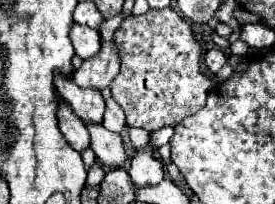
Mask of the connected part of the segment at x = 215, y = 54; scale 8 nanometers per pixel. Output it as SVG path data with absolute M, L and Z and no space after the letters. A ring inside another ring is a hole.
M212 48L212 50L206 52L204 62L206 62L206 66L216 74L216 72L218 72L226 62L228 62L228 56L226 56L220 48Z

